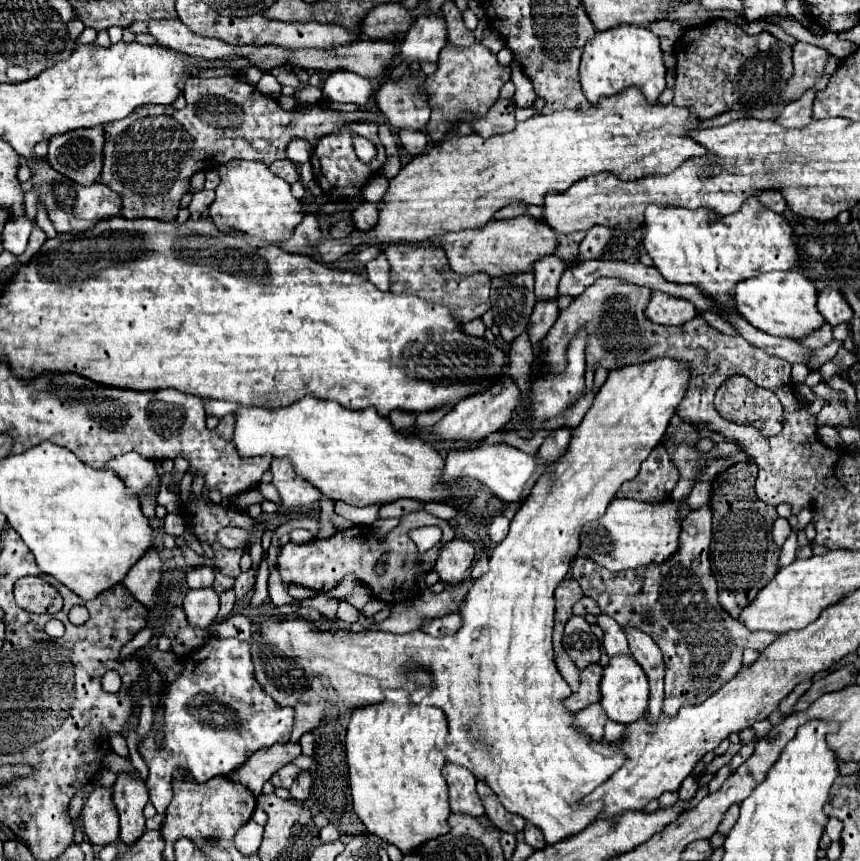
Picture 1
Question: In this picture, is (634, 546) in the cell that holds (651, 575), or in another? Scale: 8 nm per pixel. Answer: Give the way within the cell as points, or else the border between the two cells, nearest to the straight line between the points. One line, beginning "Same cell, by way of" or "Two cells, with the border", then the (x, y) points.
Two cells, with the border (617, 571), (626, 571), (629, 569), (646, 567), (650, 564), (663, 564), (665, 561), (668, 561), (668, 558), (673, 557)

